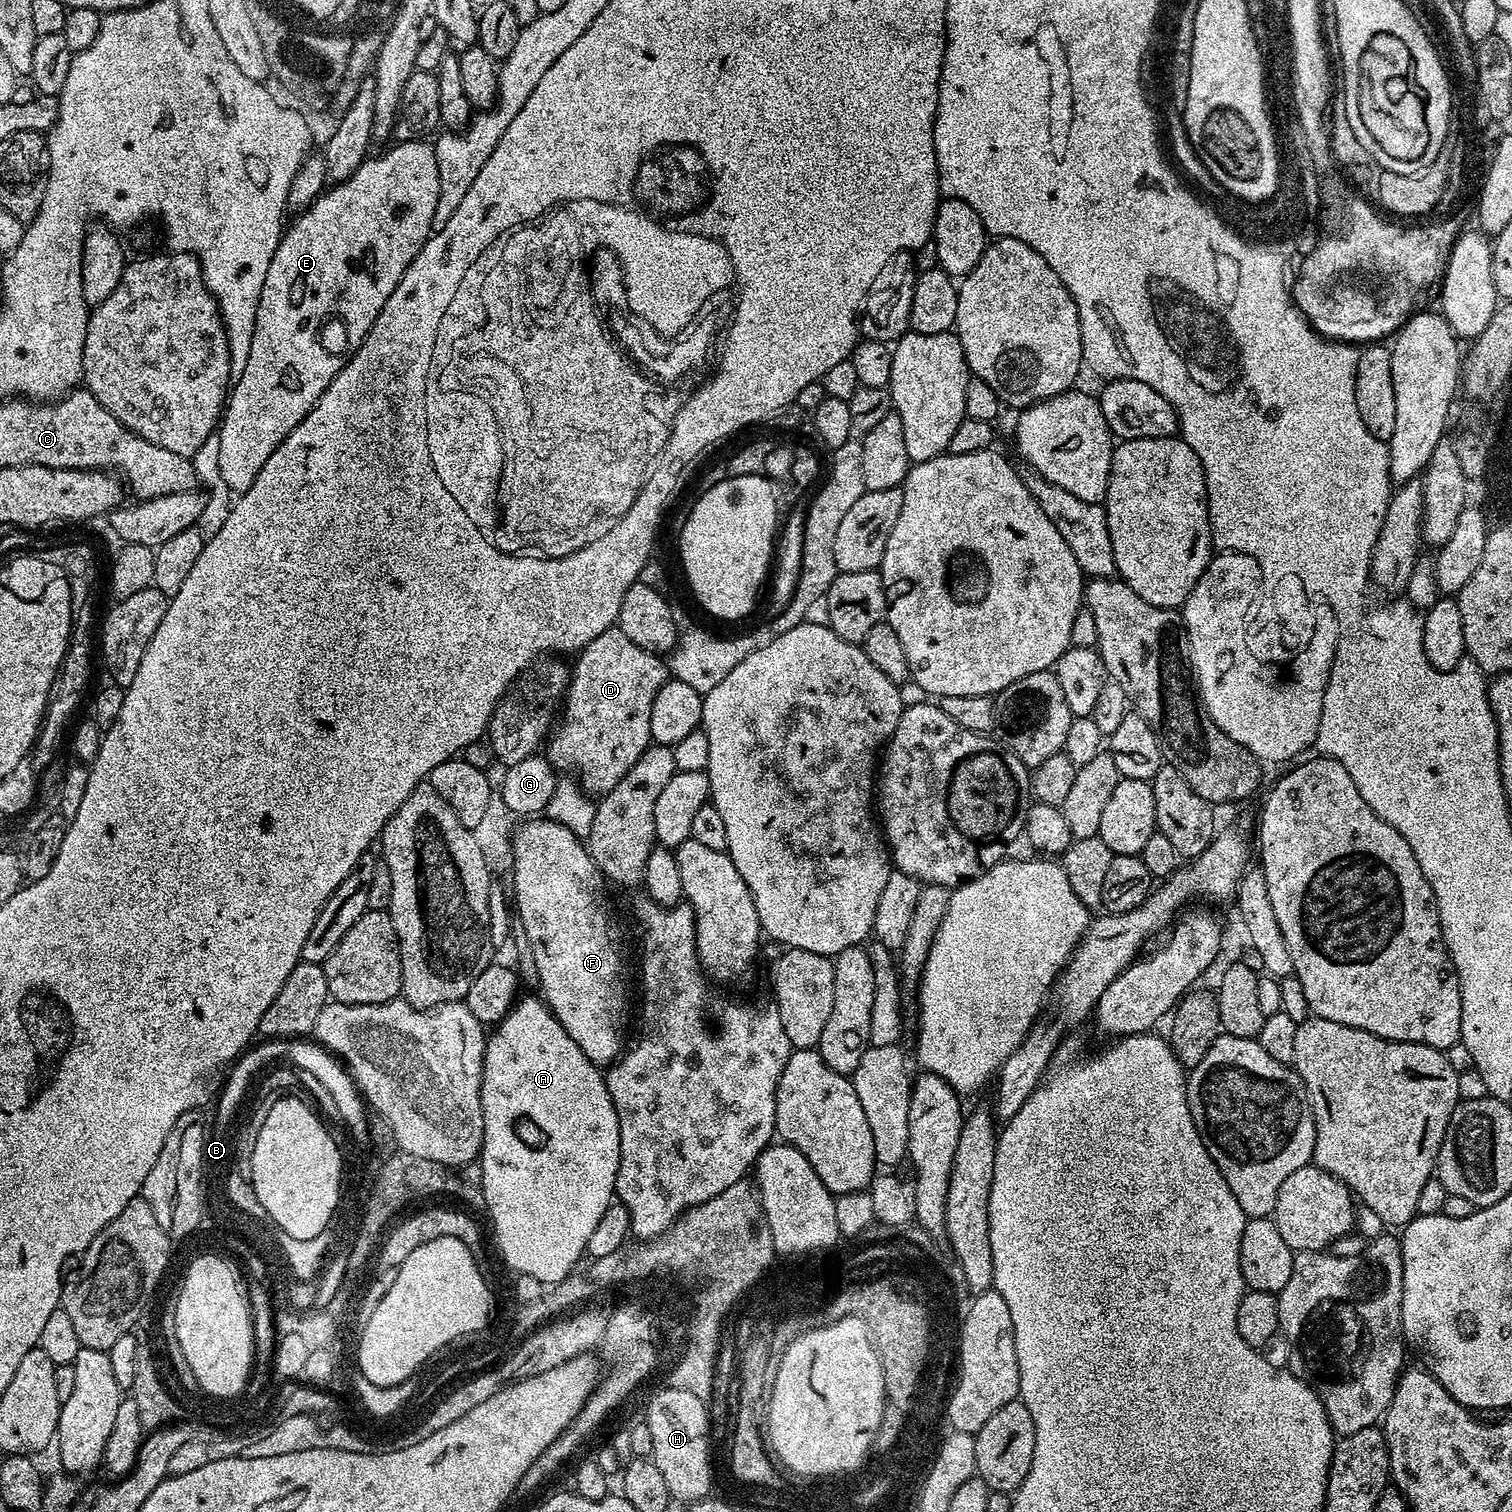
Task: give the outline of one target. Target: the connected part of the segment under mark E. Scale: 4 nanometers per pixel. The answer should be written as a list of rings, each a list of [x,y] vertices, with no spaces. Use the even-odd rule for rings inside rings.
[[[427,139],[405,140],[403,142],[393,143],[393,148],[389,152],[384,152],[381,156],[373,155],[365,160],[350,178],[333,183],[331,187],[320,193],[315,201],[304,212],[295,217],[296,220],[285,227],[278,250],[274,250],[274,258],[270,258],[270,270],[266,270],[266,282],[262,282],[262,294],[258,302],[258,318],[254,322],[254,342],[250,342],[250,358],[246,358],[246,370],[242,370],[231,385],[228,393],[228,399],[225,403],[222,413],[222,419],[218,425],[218,470],[220,471],[220,480],[228,488],[233,488],[233,493],[239,494],[244,492],[258,478],[258,470],[266,466],[266,458],[278,450],[278,446],[288,437],[290,430],[310,414],[314,402],[322,398],[326,386],[330,386],[332,379],[342,370],[342,366],[348,364],[348,360],[362,346],[370,326],[380,319],[382,306],[386,306],[386,298],[394,294],[394,286],[402,278],[404,271],[414,262],[418,250],[427,242],[434,229],[432,219],[434,210],[438,207],[438,158],[434,154],[432,144]]]

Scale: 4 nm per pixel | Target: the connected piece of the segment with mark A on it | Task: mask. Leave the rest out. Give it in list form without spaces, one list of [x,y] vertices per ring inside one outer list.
[[[539,995],[517,999],[512,1009],[504,1015],[503,1020],[495,1025],[496,1033],[487,1037],[484,1045],[484,1069],[482,1070],[482,1110],[484,1111],[484,1145],[478,1161],[482,1166],[482,1182],[480,1192],[484,1196],[484,1204],[488,1207],[488,1216],[492,1219],[492,1228],[496,1231],[496,1244],[504,1255],[504,1260],[513,1268],[513,1273],[530,1274],[538,1278],[545,1286],[553,1286],[567,1278],[581,1263],[580,1255],[585,1255],[587,1242],[598,1220],[614,1202],[616,1194],[616,1175],[620,1169],[620,1131],[618,1130],[618,1114],[612,1105],[608,1087],[601,1069],[578,1050],[578,1042],[566,1034],[562,1022],[556,1020],[552,1009],[544,1003]]]

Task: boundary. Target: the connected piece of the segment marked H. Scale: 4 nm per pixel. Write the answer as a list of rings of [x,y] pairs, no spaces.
[[[661,1387],[648,1400],[646,1423],[652,1439],[650,1459],[662,1470],[673,1501],[703,1500],[712,1488],[712,1456],[708,1453],[708,1412],[705,1401],[686,1390]]]

